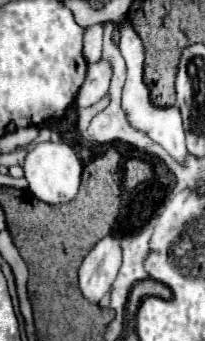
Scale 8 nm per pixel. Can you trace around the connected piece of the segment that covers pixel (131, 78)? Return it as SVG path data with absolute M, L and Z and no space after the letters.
M120 16L116 22L114 22L118 34L120 34L120 42L118 42L118 48L126 60L126 66L128 66L128 78L126 78L126 86L124 86L124 92L122 92L122 110L126 114L126 120L132 128L148 134L154 142L158 142L164 150L168 150L176 160L184 160L184 156L188 154L186 150L186 144L184 144L184 128L182 128L182 116L180 116L180 110L176 104L172 106L156 106L150 98L150 86L146 84L144 80L144 44L142 40L138 38L136 30L132 28L132 22L128 20L128 16Z

